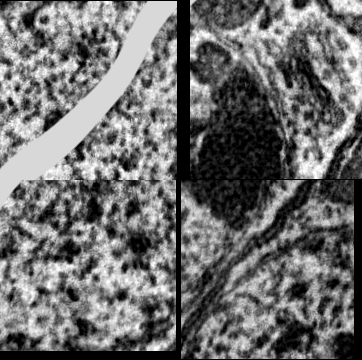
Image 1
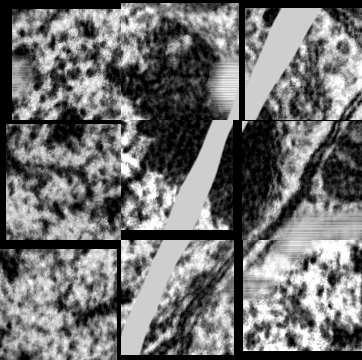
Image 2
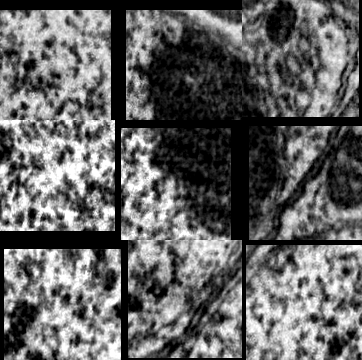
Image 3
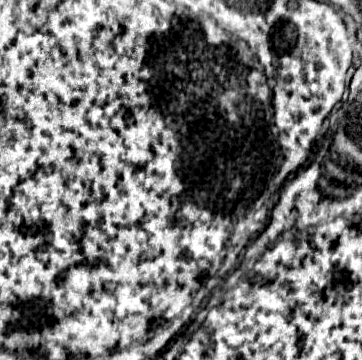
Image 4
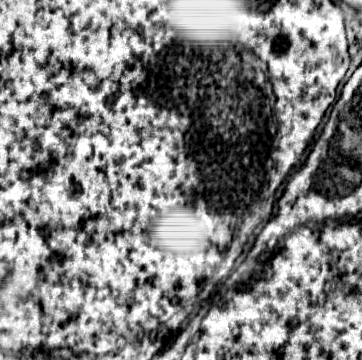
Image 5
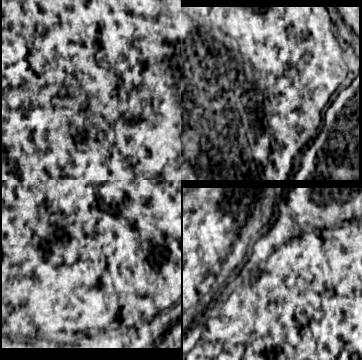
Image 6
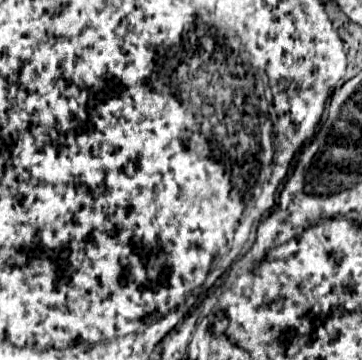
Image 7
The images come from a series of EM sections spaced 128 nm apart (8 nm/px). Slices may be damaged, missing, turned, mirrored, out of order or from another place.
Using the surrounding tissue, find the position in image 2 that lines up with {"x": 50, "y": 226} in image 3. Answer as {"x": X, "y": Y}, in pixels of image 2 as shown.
{"x": 47, "y": 232}

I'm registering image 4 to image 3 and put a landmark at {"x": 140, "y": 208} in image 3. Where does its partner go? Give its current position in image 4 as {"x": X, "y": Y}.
{"x": 151, "y": 200}

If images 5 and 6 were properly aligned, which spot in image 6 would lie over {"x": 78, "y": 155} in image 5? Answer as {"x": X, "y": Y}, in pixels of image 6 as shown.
{"x": 79, "y": 155}

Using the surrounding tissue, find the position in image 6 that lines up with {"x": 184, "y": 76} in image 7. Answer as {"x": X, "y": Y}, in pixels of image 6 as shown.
{"x": 181, "y": 83}

